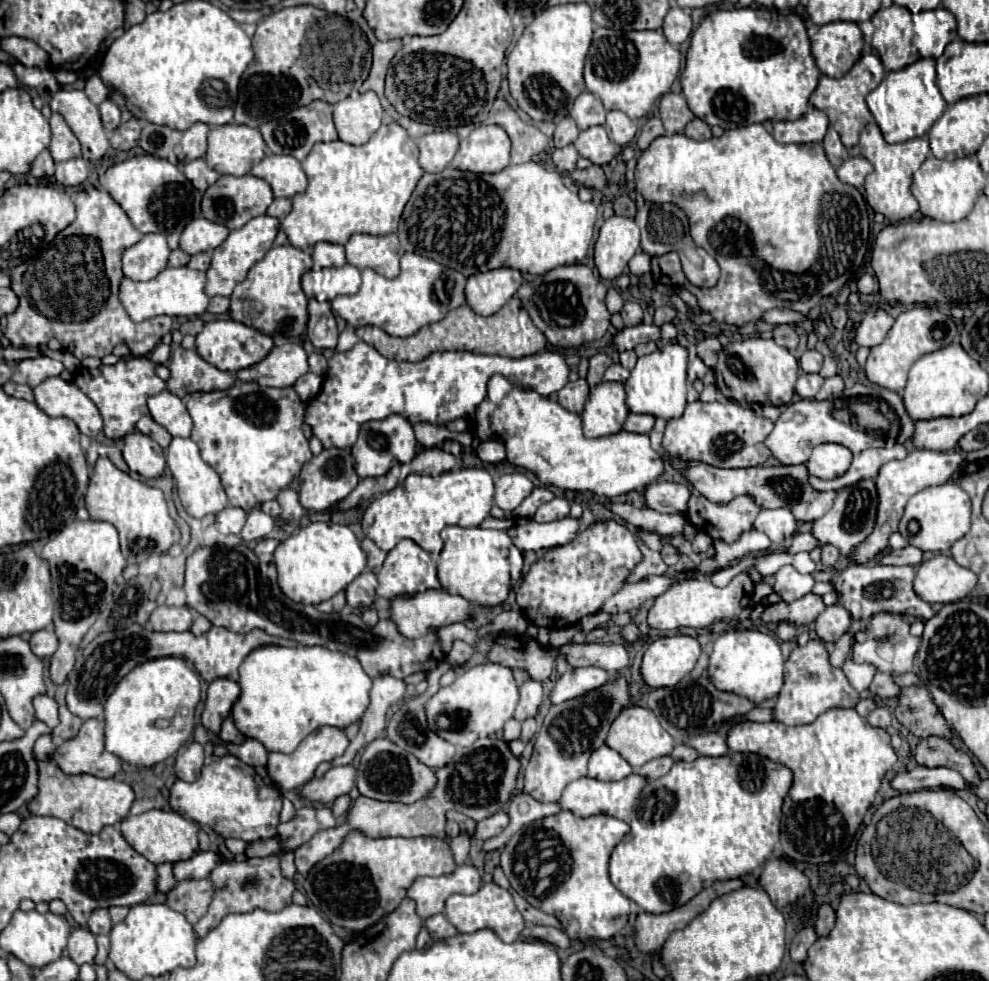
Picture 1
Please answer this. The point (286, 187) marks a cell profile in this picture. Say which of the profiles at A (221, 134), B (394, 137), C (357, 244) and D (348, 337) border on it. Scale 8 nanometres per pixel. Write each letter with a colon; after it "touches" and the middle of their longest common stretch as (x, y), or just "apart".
A: touches (258, 162)
B: touches (307, 180)
C: apart
D: apart

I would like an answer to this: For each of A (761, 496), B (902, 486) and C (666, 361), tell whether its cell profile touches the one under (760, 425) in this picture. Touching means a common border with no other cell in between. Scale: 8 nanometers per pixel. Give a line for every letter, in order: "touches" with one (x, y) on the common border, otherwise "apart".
A: touches (714, 465)
B: apart
C: touches (681, 415)

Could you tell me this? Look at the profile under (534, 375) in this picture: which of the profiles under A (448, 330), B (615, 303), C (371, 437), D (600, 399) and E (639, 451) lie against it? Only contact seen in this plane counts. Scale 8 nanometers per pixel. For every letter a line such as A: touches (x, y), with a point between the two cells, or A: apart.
A: touches (447, 350)
B: apart
C: touches (380, 419)
D: apart
E: touches (511, 384)

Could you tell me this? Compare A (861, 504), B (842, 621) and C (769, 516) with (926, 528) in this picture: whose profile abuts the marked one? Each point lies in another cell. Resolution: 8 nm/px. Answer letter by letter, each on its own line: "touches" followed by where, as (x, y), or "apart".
A: apart
B: apart
C: apart

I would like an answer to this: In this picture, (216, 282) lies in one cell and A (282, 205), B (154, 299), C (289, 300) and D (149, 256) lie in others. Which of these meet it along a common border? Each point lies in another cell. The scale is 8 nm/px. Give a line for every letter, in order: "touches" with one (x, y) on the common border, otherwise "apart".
A: touches (273, 216)
B: touches (205, 285)
C: touches (250, 269)
D: apart

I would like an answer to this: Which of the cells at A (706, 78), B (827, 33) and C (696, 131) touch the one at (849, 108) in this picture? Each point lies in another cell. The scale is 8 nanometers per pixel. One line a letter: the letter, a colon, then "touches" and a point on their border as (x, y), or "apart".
A: touches (813, 91)
B: touches (846, 72)
C: apart

